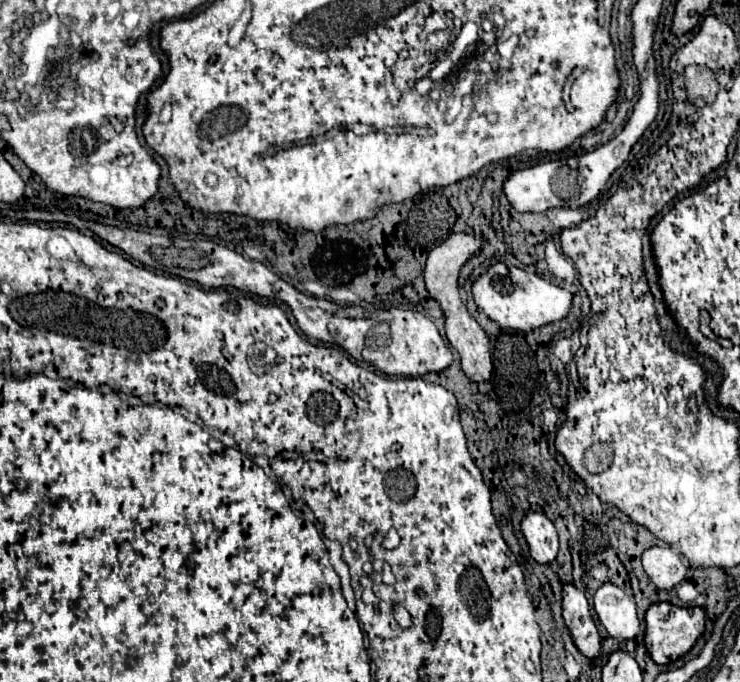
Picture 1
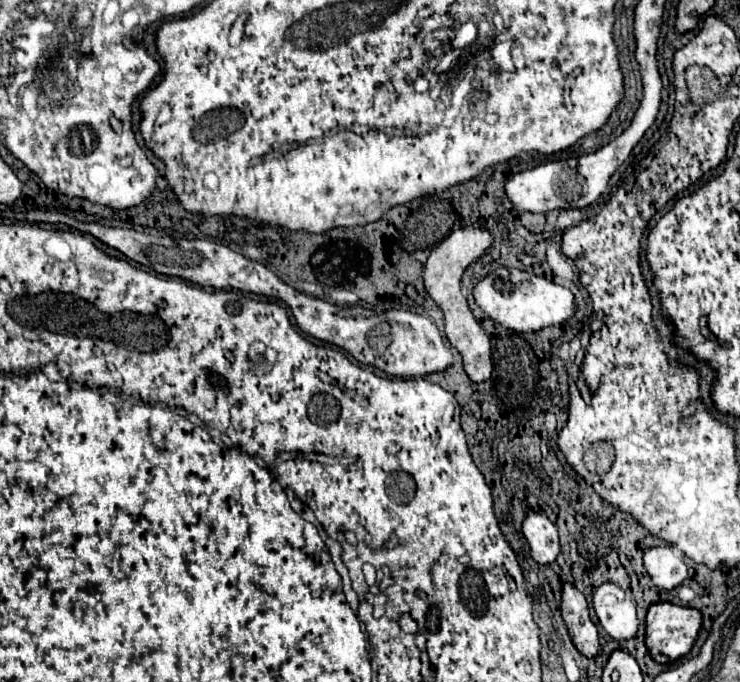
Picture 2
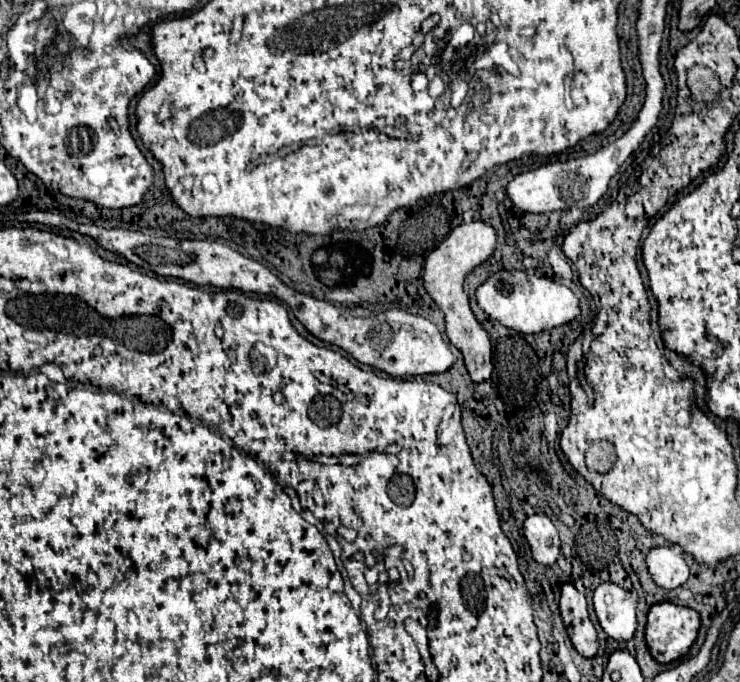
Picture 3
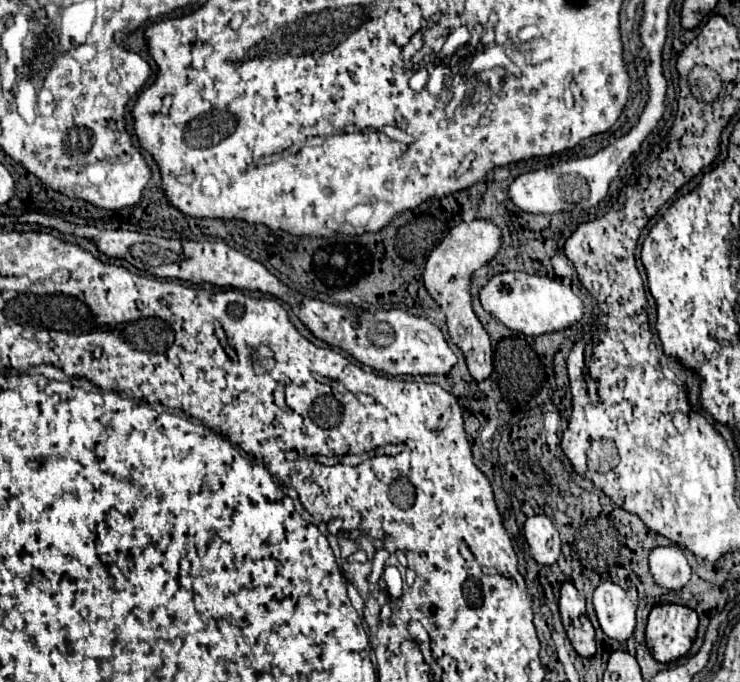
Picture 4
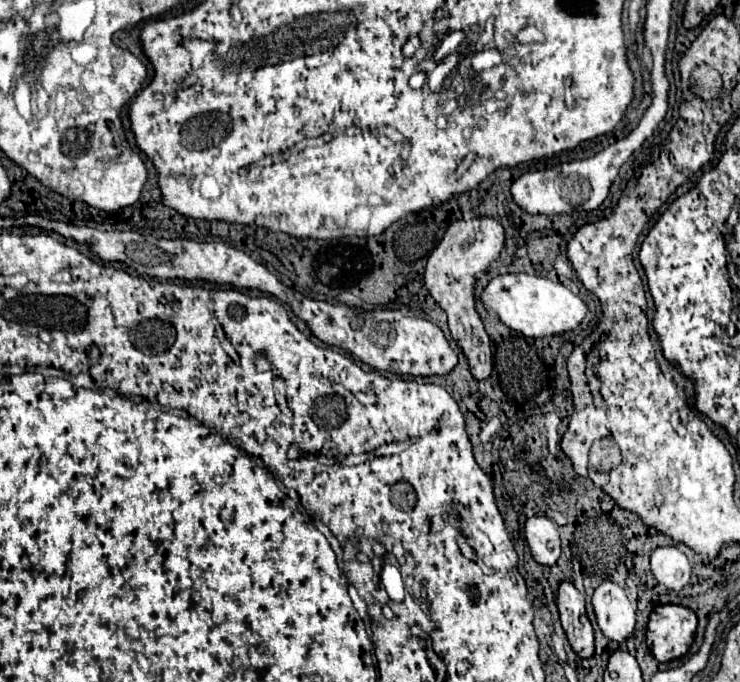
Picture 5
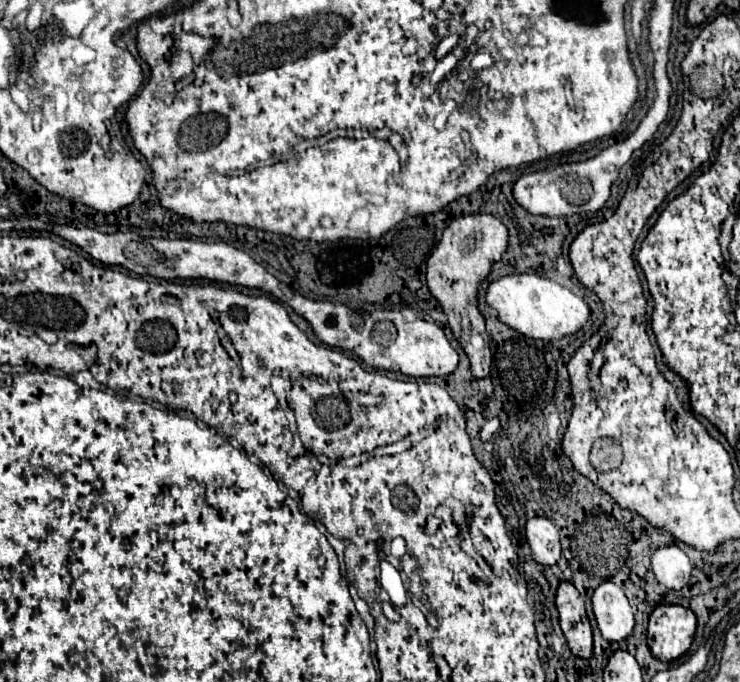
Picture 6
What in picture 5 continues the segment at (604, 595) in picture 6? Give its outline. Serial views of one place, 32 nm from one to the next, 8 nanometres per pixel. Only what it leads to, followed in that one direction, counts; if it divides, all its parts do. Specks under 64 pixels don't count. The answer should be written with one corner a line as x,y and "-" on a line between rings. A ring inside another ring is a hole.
602,582
592,596
592,606
602,634
610,640
624,642
636,624
636,608
630,604
626,592
614,582

